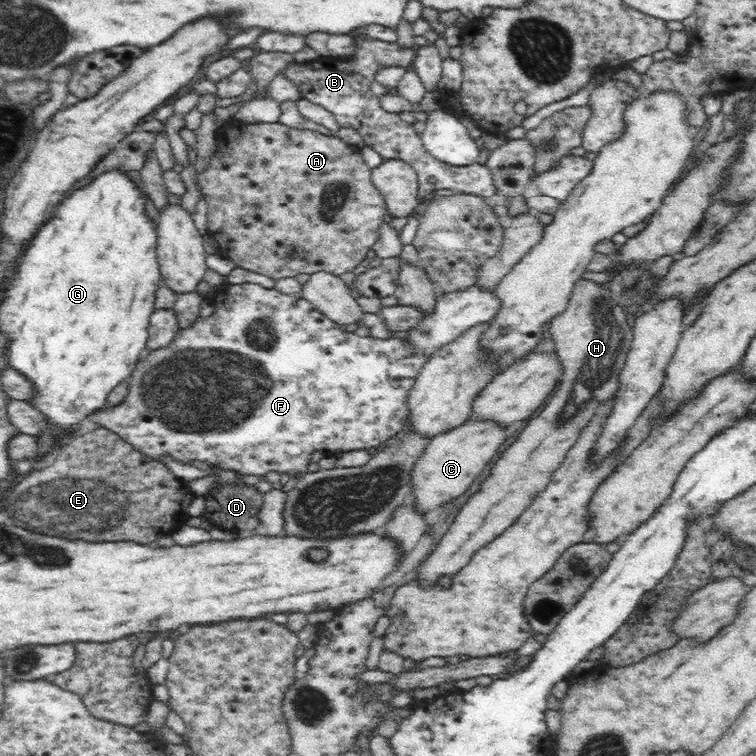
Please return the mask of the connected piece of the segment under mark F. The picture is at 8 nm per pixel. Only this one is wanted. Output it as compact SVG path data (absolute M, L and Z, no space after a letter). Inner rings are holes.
M243 282L230 285L222 290L212 303L214 312L208 317L199 317L187 329L180 329L165 347L150 351L148 356L136 364L136 370L129 380L130 394L118 406L108 406L100 413L92 414L91 426L104 426L120 435L138 452L154 460L170 454L177 460L188 464L194 460L205 462L215 467L227 467L242 475L263 477L270 471L295 475L304 475L311 463L313 452L321 451L326 455L338 455L354 450L368 450L377 447L400 433L405 428L405 400L408 390L412 388L416 375L428 358L414 354L411 346L400 338L376 340L369 336L362 337L354 332L342 331L337 322L322 314L311 302L303 302L298 295L289 295L276 288L265 288L260 284Z

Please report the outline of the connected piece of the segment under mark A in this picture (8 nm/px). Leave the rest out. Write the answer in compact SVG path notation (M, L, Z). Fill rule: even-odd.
M234 120L223 124L223 127L219 130L218 137L228 140L230 154L224 154L220 160L211 159L211 164L208 164L208 166L212 170L208 170L208 180L214 180L214 174L220 174L220 176L216 176L216 182L196 184L200 196L204 197L207 202L207 230L214 242L216 242L218 258L230 259L236 267L266 275L274 280L295 277L298 274L311 275L316 271L326 271L339 276L345 272L352 272L366 258L366 253L373 248L374 242L378 240L377 232L381 224L384 223L384 216L386 216L387 210L383 196L371 181L372 168L369 168L364 159L362 159L360 148L355 153L340 138L326 137L313 130L295 129L281 123L246 123Z

